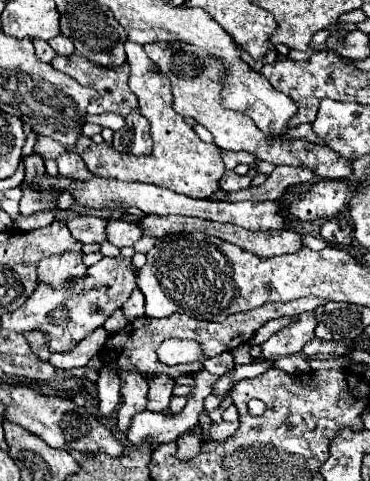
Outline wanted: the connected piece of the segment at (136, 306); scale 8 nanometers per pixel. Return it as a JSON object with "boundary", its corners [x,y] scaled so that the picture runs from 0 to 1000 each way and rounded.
{"boundary":[[[365,601],[365,605],[359,605],[354,622],[332,634],[327,647],[338,651],[338,659],[343,659],[349,667],[354,667],[354,663],[370,663],[370,659],[381,659],[381,655],[392,655],[392,617],[386,617],[381,601]]]}

